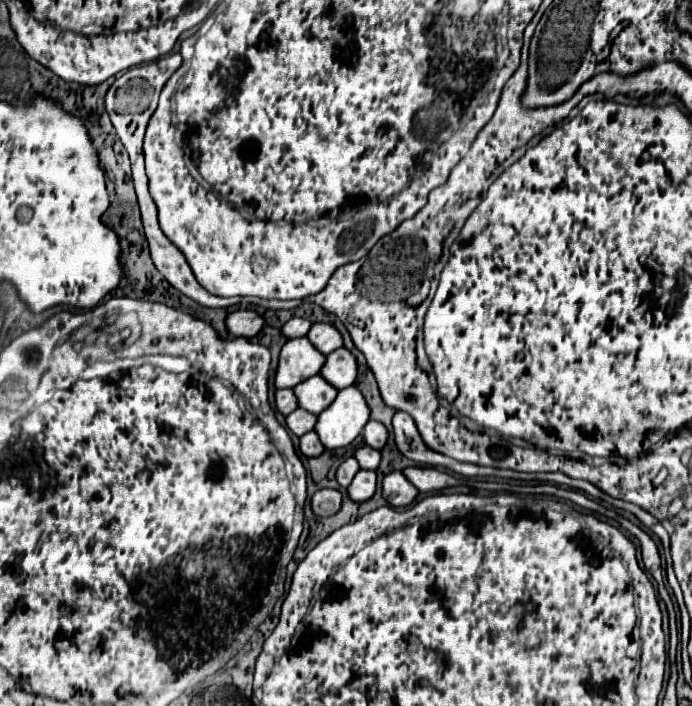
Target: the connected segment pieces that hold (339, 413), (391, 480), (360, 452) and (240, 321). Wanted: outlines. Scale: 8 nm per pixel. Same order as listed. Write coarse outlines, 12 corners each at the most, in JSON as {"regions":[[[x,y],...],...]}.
{"regions":[[[356,386],[338,392],[318,416],[316,432],[330,450],[356,440],[370,406]],[[402,472],[384,476],[382,496],[402,508],[418,490]],[[358,448],[354,456],[364,470],[376,470],[380,450]],[[236,310],[226,318],[232,336],[252,338],[264,318],[254,310]]]}

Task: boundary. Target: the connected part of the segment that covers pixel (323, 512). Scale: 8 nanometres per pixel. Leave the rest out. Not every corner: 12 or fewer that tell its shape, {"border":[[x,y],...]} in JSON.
{"border":[[318,490],[312,498],[316,516],[334,516],[342,508],[338,490]]}

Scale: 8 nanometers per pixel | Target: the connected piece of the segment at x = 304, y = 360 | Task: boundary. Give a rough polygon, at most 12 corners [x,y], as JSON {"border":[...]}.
{"border":[[308,338],[280,352],[276,388],[320,374],[326,356]]}

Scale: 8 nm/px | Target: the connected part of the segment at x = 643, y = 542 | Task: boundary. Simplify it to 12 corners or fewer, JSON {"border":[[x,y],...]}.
{"border":[[616,518],[642,546],[646,570],[664,584],[662,560],[656,542],[648,532],[626,518]]}

